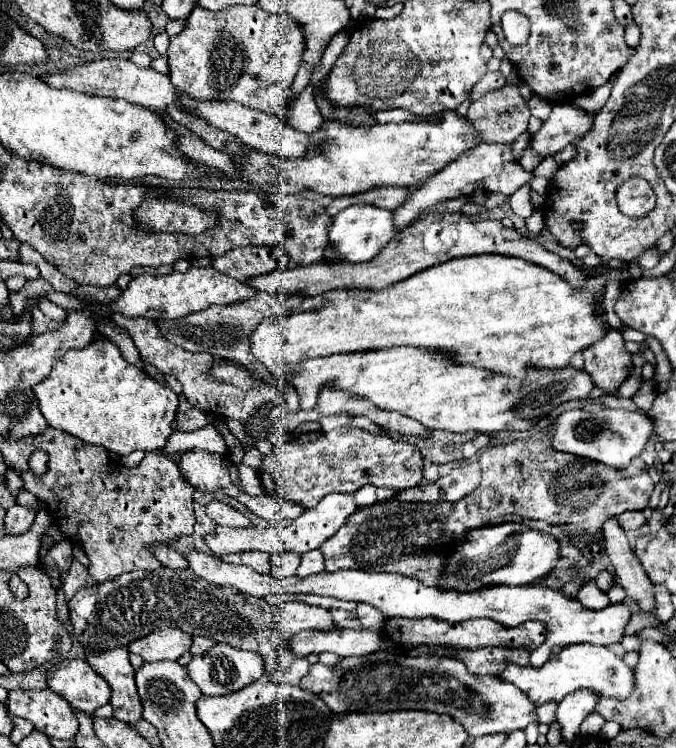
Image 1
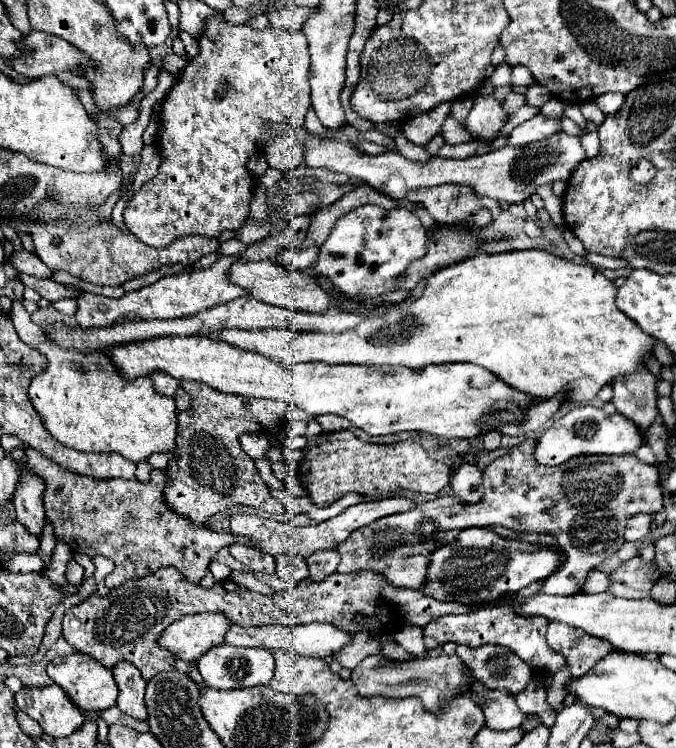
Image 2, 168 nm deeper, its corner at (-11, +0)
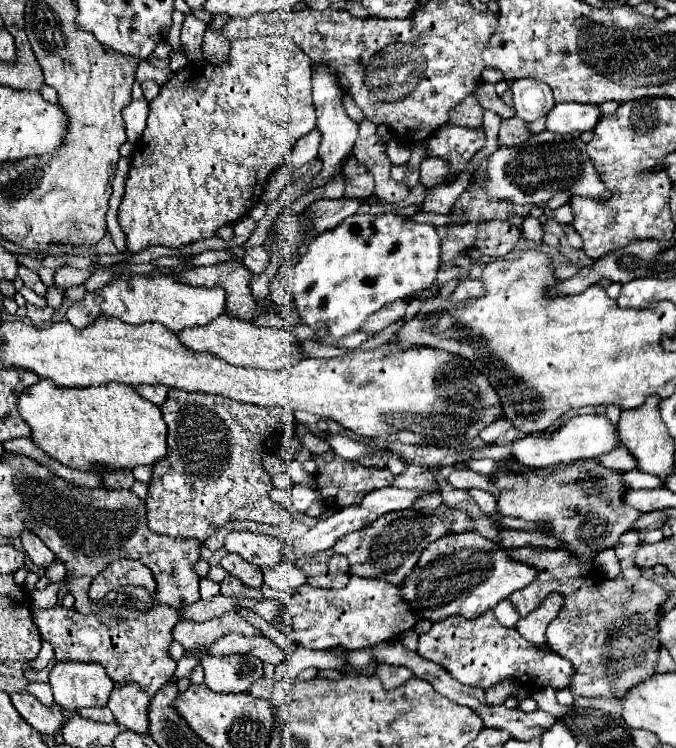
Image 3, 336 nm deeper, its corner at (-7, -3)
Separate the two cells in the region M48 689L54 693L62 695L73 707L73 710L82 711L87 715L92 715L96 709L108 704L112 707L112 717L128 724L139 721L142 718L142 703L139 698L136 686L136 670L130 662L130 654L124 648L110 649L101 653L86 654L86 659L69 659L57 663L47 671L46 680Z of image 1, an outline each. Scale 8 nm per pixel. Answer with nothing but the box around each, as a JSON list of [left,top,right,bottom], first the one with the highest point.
[[86,648,142,724],[47,659,111,715]]

